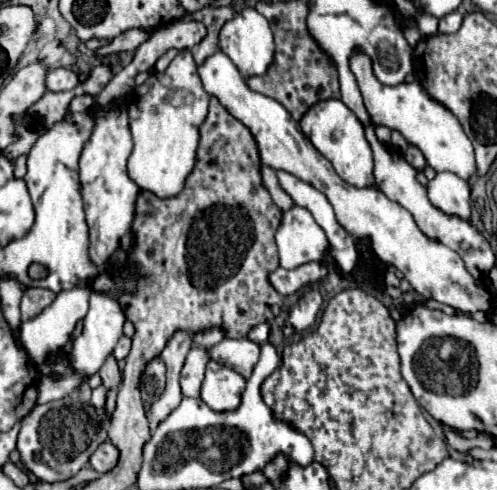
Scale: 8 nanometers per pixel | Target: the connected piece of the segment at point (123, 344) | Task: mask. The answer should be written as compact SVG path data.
M122 336L122 338L120 338L120 342L116 344L116 348L114 348L112 356L120 362L120 360L124 360L124 358L128 356L128 352L130 352L130 338L128 338L128 336Z

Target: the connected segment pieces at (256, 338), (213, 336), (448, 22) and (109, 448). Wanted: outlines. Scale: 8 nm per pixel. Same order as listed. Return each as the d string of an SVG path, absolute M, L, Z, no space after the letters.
M268 322L258 324L256 328L252 328L252 332L248 334L248 338L250 338L252 342L256 342L256 344L264 344L264 342L268 340L270 330L271 326Z
M218 328L216 330L208 330L208 332L200 332L200 334L196 334L192 338L192 346L200 346L200 348L208 350L208 348L216 346L222 340L222 336L224 336L224 332L218 330Z
M452 12L444 18L440 18L438 22L438 34L450 34L450 32L456 32L462 24L462 14L460 12Z
M104 442L90 456L90 466L102 474L102 472L108 472L112 464L116 464L116 446L112 446L110 442Z

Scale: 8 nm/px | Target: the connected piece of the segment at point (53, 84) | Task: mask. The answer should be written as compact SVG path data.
M56 68L46 72L46 88L50 92L62 92L62 90L72 90L78 84L76 72L70 68Z

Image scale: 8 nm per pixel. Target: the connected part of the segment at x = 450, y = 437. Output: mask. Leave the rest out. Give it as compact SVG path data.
M448 432L448 434L446 434L446 440L448 440L448 444L450 444L454 450L464 452L464 454L466 454L468 450L472 450L472 448L476 448L476 446L478 446L478 442L476 442L476 440L462 438L462 436L454 434L454 432Z

